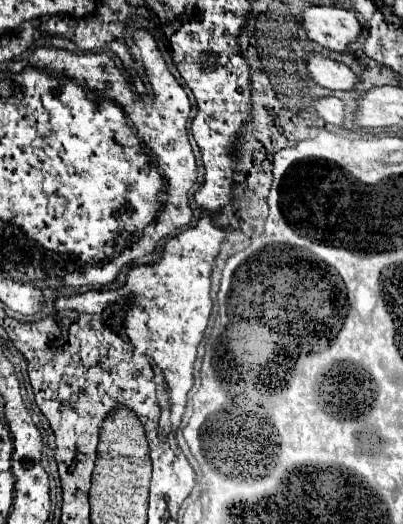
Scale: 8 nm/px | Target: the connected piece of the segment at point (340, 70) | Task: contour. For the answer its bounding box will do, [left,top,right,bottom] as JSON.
[305,54,357,90]

